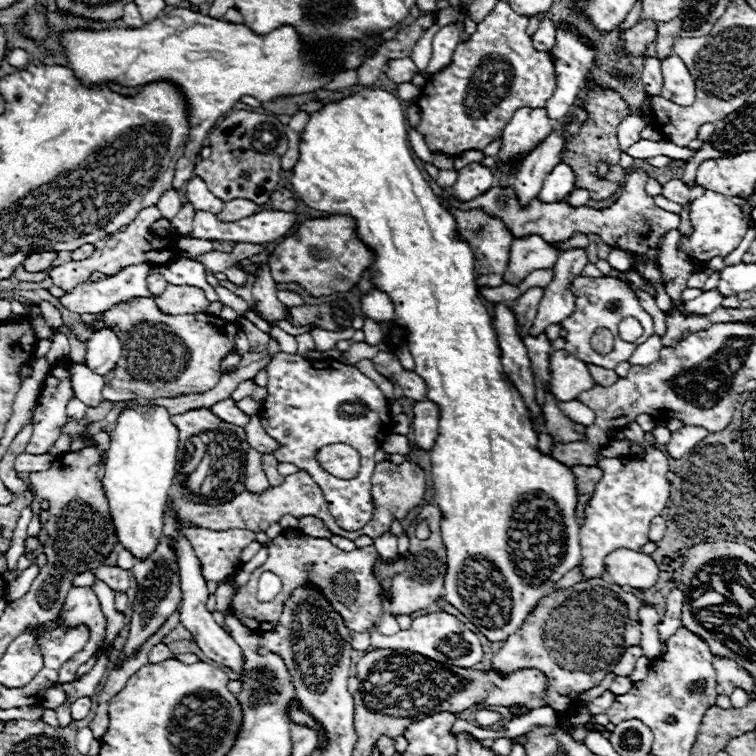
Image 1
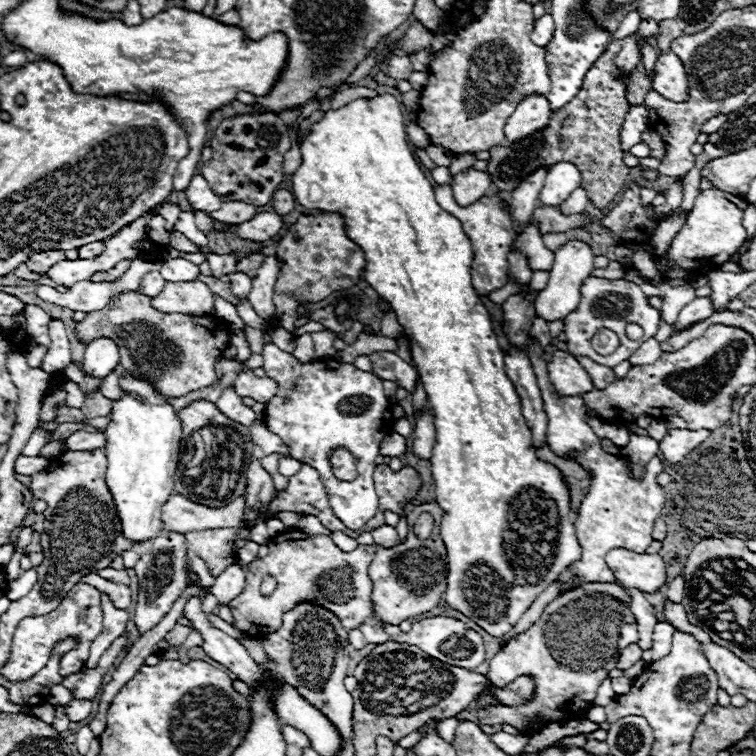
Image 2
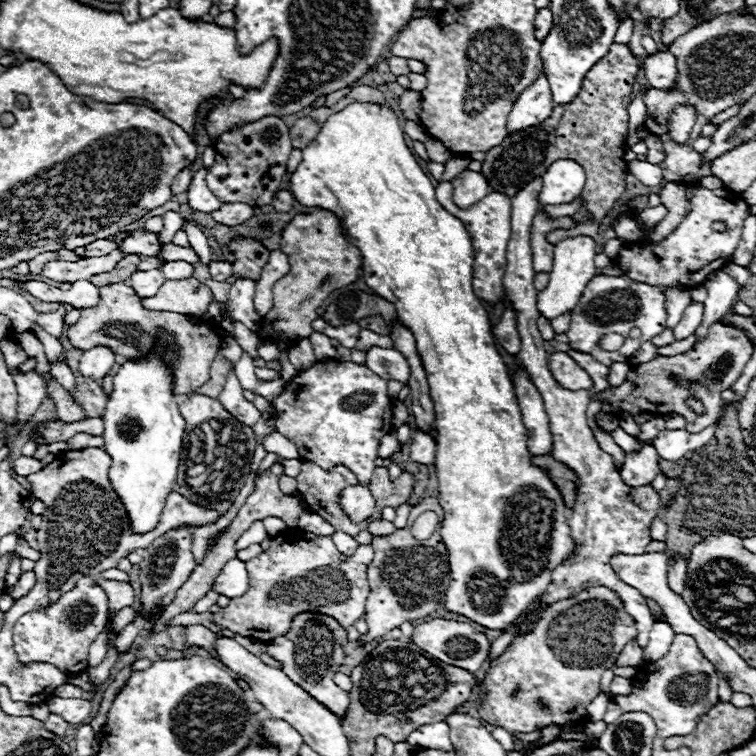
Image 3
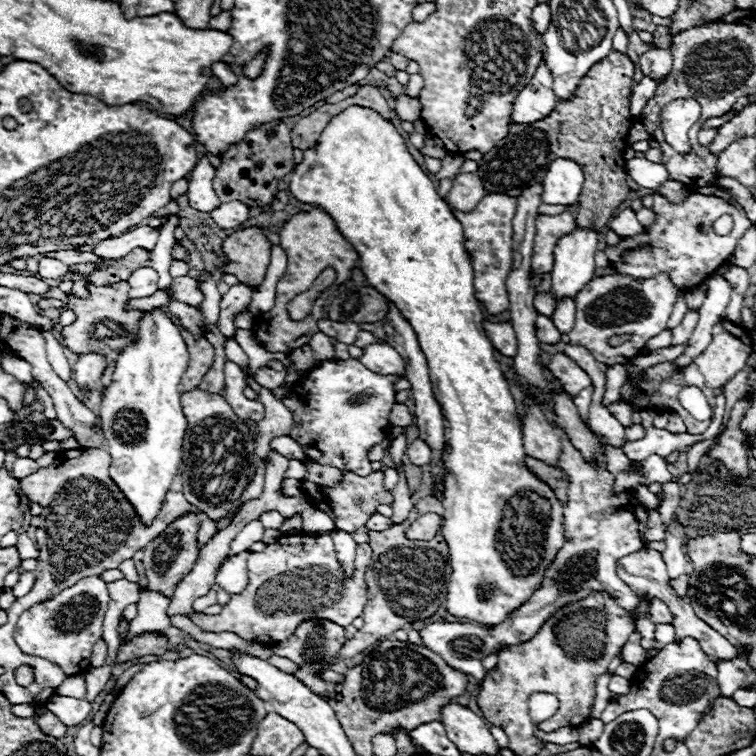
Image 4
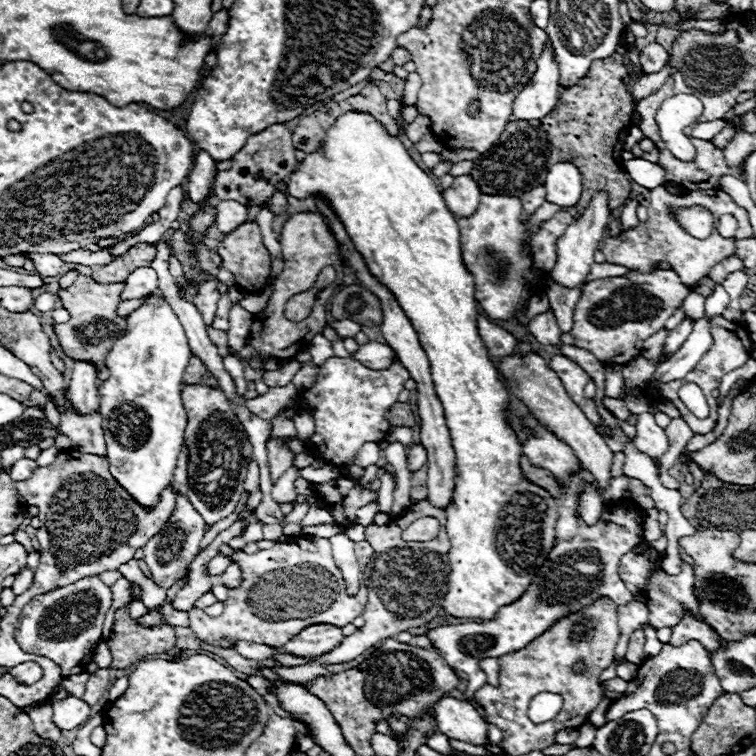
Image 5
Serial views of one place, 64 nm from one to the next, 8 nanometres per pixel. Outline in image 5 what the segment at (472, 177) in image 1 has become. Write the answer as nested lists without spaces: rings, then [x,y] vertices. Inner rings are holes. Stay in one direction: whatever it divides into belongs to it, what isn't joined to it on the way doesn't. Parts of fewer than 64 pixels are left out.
[[[456,176],[454,184],[442,194],[444,194],[444,200],[448,202],[448,208],[452,210],[456,218],[474,214],[482,196],[480,186],[472,180],[472,176]]]

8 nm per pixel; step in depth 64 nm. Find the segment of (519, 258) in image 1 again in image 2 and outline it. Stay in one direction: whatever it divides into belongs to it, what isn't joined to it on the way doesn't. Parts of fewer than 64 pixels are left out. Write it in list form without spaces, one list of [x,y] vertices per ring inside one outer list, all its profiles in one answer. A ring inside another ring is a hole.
[[[538,226],[526,228],[512,244],[518,252],[522,252],[528,258],[530,270],[550,270],[554,262],[554,252],[550,252],[544,242],[542,234],[538,232]]]

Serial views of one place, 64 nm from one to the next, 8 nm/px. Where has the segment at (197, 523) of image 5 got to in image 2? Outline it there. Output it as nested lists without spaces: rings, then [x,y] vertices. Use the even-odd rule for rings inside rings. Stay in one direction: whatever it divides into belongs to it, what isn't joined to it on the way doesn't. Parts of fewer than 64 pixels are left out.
[[[166,532],[158,536],[148,552],[142,554],[142,558],[136,562],[134,570],[140,580],[140,590],[138,590],[138,602],[136,602],[136,612],[134,612],[134,626],[140,634],[152,630],[172,608],[172,604],[180,598],[186,586],[186,562],[188,562],[188,546],[186,538],[180,532]]]

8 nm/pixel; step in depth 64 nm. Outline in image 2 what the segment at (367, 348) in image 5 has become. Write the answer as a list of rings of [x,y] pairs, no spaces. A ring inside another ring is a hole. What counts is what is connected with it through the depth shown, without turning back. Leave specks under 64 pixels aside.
[[[376,352],[376,354],[370,356],[370,362],[372,362],[372,370],[378,378],[396,382],[400,388],[408,390],[408,394],[412,394],[416,390],[418,372],[416,372],[414,366],[408,366],[398,354]]]

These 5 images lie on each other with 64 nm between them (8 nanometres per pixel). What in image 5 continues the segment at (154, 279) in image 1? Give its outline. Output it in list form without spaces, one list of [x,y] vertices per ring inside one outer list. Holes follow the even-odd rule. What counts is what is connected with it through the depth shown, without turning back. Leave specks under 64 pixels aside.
[[[142,266],[136,268],[128,280],[126,280],[126,288],[122,292],[122,300],[132,300],[132,298],[144,298],[158,292],[158,276],[156,270],[150,266]]]

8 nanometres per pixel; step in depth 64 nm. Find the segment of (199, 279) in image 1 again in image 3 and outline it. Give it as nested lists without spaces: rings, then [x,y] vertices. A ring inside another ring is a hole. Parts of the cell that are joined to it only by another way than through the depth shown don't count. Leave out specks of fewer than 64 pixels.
[[[168,262],[166,266],[162,266],[162,274],[166,280],[184,280],[190,278],[192,272],[194,268],[188,262]],[[234,322],[234,338],[238,340],[238,344],[252,356],[256,358],[258,356],[258,338],[256,334],[252,334],[252,330],[248,330],[242,322]]]

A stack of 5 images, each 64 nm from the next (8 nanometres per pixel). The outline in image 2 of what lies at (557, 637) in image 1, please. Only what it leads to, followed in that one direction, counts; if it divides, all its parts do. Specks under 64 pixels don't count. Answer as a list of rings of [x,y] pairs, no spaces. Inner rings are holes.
[[[588,582],[556,596],[544,608],[540,620],[536,620],[526,632],[514,636],[490,660],[490,672],[486,674],[496,686],[506,686],[520,674],[530,674],[536,678],[536,698],[528,706],[486,706],[478,710],[480,724],[510,724],[520,728],[534,712],[542,712],[550,722],[560,722],[584,712],[592,704],[606,674],[614,668],[610,662],[618,660],[624,646],[638,642],[638,628],[634,626],[636,618],[630,612],[630,596],[618,584]],[[564,660],[570,660],[570,668]]]

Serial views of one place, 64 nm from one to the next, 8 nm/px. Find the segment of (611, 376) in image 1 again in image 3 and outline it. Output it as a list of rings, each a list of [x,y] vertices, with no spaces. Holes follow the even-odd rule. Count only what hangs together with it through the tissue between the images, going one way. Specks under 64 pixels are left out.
[[[568,350],[568,354],[570,354],[580,366],[584,366],[584,370],[588,370],[588,374],[590,374],[590,378],[592,378],[592,382],[594,382],[594,392],[602,392],[602,390],[608,388],[608,372],[610,372],[608,366],[596,362],[590,354],[580,354],[580,352],[576,352],[576,350]]]

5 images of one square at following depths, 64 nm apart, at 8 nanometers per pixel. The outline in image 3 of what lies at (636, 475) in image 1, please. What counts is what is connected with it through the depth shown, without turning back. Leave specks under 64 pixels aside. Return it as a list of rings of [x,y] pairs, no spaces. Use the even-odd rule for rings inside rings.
[[[534,178],[520,192],[512,196],[512,210],[510,210],[512,238],[508,244],[508,270],[504,274],[504,290],[508,298],[514,302],[514,308],[518,312],[518,332],[522,338],[522,348],[516,358],[522,362],[522,366],[532,376],[536,388],[540,390],[546,414],[550,418],[552,456],[564,462],[566,466],[570,466],[580,476],[576,504],[572,508],[572,516],[568,518],[568,524],[572,526],[572,538],[576,542],[576,554],[552,572],[552,584],[546,590],[546,604],[578,594],[578,590],[584,590],[588,586],[608,586],[610,590],[616,590],[620,594],[620,600],[624,602],[628,614],[632,614],[632,618],[638,622],[636,642],[644,648],[648,646],[648,634],[656,622],[654,614],[638,590],[620,582],[620,578],[614,574],[610,566],[610,556],[616,552],[624,552],[624,554],[646,552],[646,546],[652,542],[650,526],[652,526],[652,520],[658,516],[662,500],[660,500],[660,494],[652,488],[652,484],[628,486],[626,482],[622,482],[622,476],[614,464],[614,458],[600,450],[592,428],[586,424],[586,406],[590,402],[590,392],[562,390],[554,382],[548,370],[548,354],[544,350],[544,340],[540,338],[540,332],[536,328],[536,320],[540,316],[540,312],[536,310],[538,290],[534,288],[536,272],[532,268],[532,254],[528,244],[532,220],[536,212],[540,210],[540,202],[538,202],[540,190],[542,190],[542,178]]]

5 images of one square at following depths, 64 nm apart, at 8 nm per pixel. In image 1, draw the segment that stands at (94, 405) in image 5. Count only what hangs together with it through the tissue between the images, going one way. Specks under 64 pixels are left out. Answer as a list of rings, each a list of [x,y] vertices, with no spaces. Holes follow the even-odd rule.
[[[102,328],[88,338],[88,350],[86,350],[84,364],[92,372],[106,376],[112,370],[112,366],[116,366],[120,358],[120,350],[122,350],[122,344],[116,332],[112,328]]]

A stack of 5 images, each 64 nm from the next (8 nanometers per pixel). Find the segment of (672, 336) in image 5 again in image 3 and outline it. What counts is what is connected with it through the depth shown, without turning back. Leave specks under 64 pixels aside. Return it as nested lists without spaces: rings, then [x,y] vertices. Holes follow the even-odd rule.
[[[692,302],[692,304],[684,310],[680,322],[676,324],[674,336],[676,336],[676,338],[686,338],[686,336],[690,336],[690,334],[700,326],[702,318],[704,318],[704,304],[702,304],[702,302]]]

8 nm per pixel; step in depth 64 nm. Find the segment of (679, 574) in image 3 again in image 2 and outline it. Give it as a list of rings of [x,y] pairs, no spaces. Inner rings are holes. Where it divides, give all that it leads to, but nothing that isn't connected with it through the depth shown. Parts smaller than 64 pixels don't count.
[[[682,576],[674,578],[674,582],[668,584],[668,598],[674,604],[680,604],[684,600],[684,580],[682,580]]]

